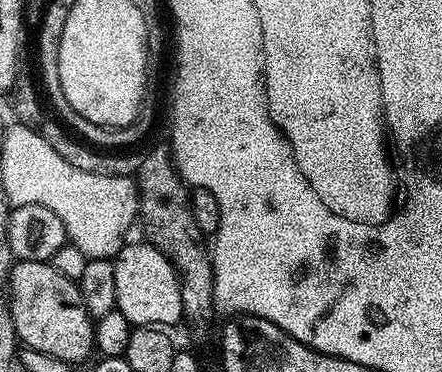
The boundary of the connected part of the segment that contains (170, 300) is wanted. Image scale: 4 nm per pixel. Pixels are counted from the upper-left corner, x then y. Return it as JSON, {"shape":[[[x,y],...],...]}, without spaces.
{"shape":[[[140,239],[136,245],[124,244],[123,248],[113,258],[116,283],[115,308],[129,319],[132,327],[137,325],[161,325],[172,327],[179,325],[183,320],[181,307],[181,291],[179,290],[179,277],[174,267],[146,240]]]}

